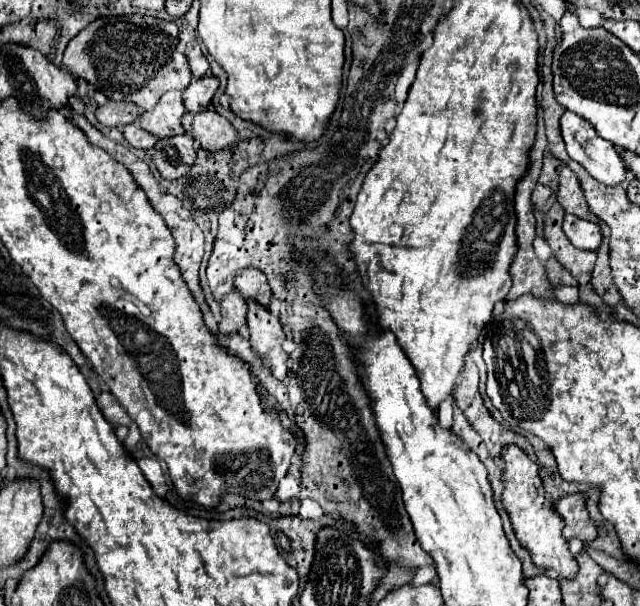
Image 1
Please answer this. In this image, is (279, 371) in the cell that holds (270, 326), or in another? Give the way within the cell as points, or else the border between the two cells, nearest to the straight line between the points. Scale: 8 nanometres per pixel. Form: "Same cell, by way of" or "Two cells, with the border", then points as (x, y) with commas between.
Same cell, by way of (277, 348)

